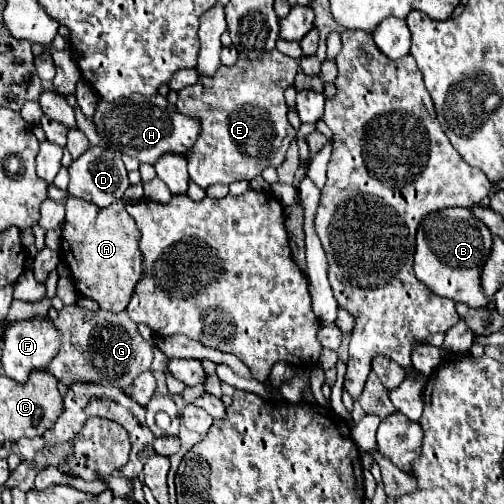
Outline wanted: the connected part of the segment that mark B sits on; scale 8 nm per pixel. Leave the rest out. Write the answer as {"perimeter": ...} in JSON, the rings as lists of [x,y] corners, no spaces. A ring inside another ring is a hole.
{"perimeter":[[[458,207],[442,209],[442,213],[432,213],[432,217],[426,217],[420,223],[420,229],[416,233],[414,273],[440,297],[448,297],[472,309],[486,307],[490,299],[482,291],[480,273],[490,251],[492,251],[492,233],[482,221],[474,217],[472,211]]]}

